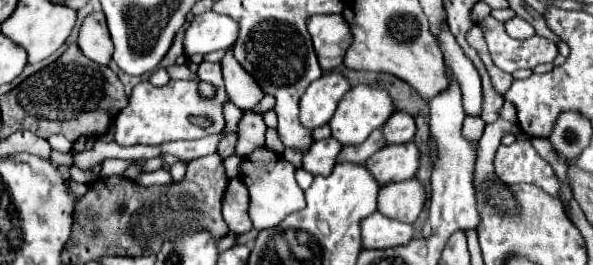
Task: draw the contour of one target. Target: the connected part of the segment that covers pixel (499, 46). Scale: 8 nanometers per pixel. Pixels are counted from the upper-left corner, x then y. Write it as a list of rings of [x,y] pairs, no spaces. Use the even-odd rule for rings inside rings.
[[[493,17],[479,21],[479,27],[485,33],[493,63],[505,73],[513,73],[517,69],[533,69],[535,65],[551,63],[557,57],[557,45],[545,37],[535,35],[525,41],[511,39],[505,31],[505,25]]]

